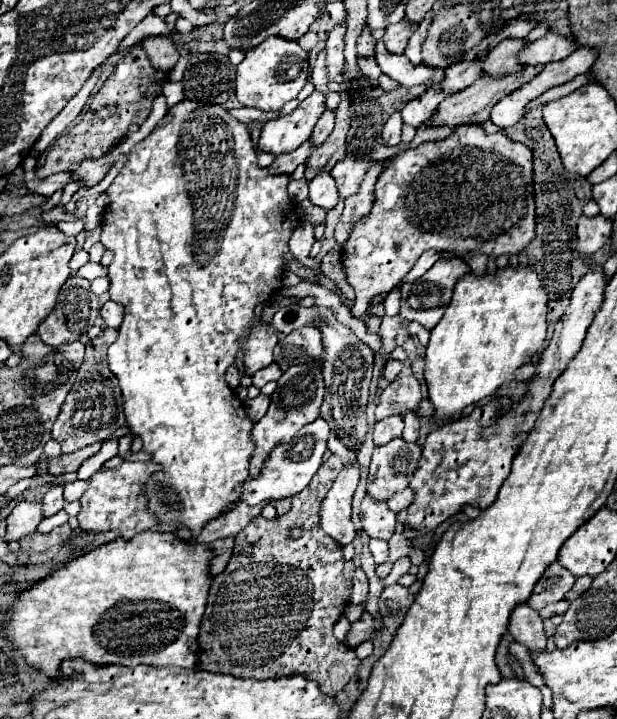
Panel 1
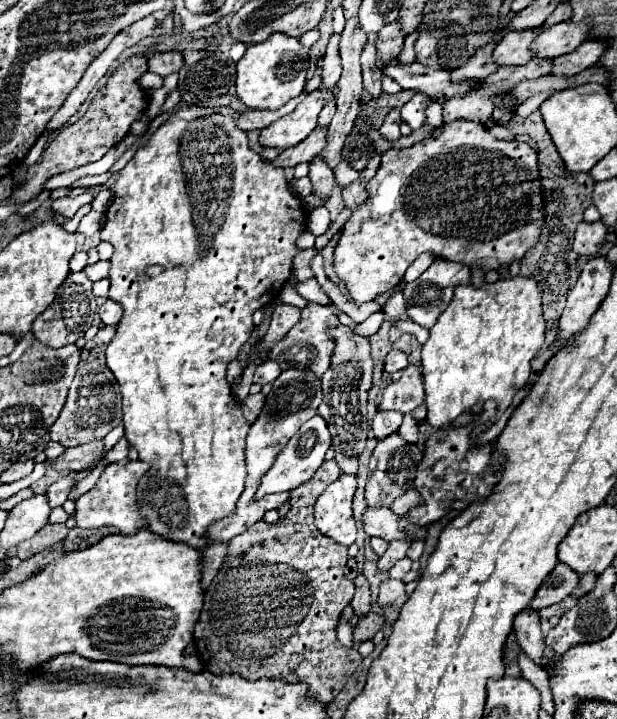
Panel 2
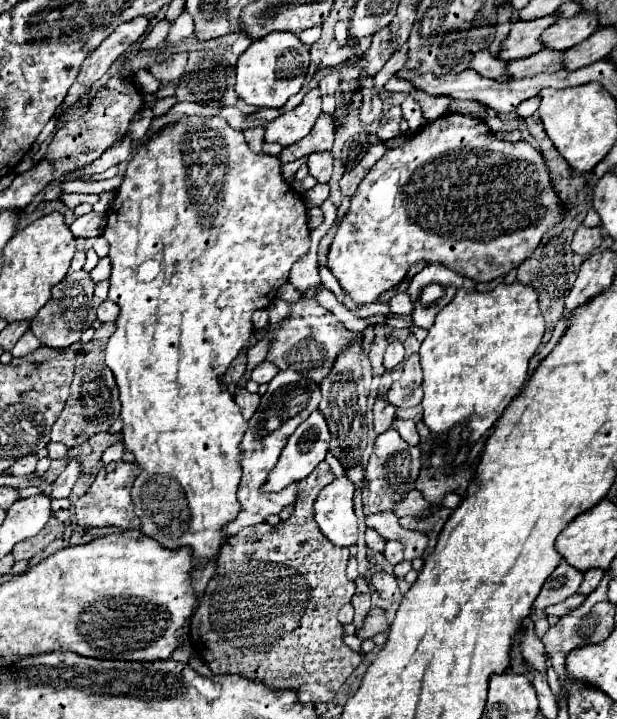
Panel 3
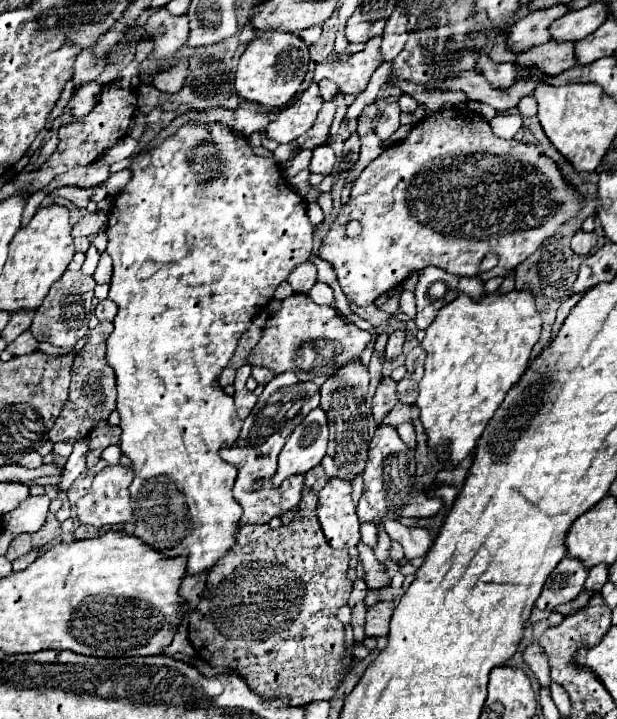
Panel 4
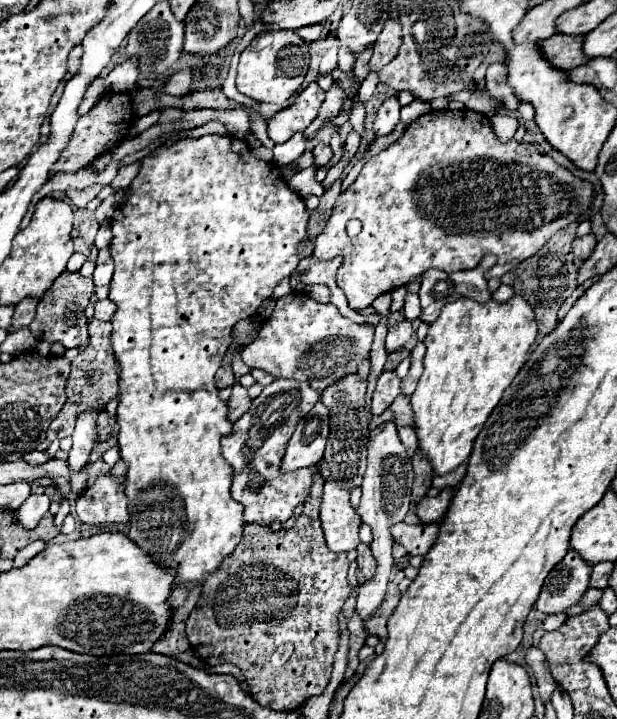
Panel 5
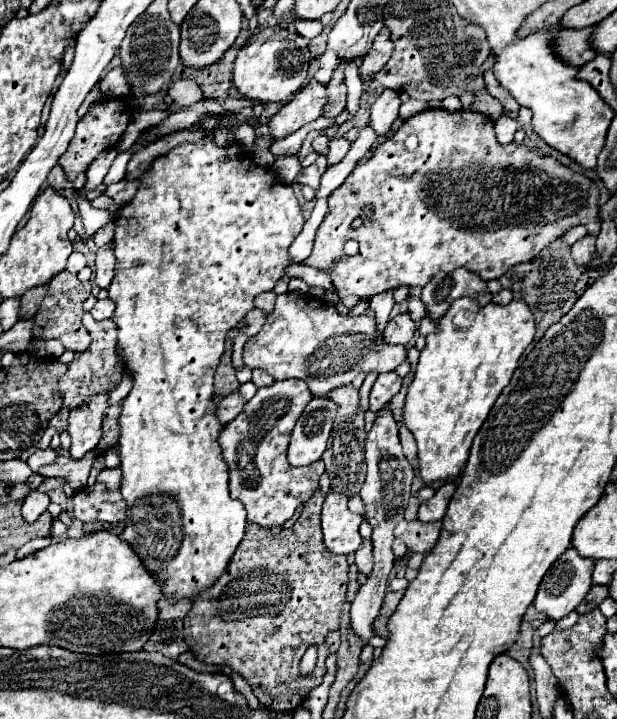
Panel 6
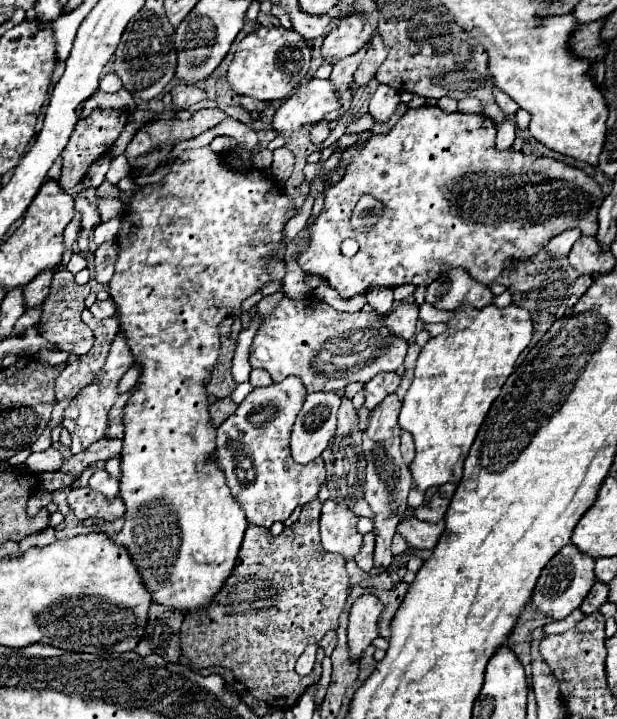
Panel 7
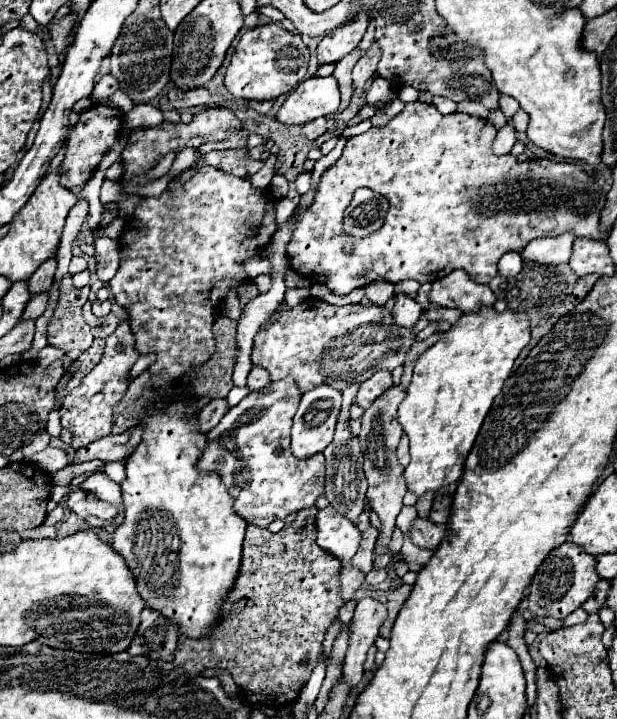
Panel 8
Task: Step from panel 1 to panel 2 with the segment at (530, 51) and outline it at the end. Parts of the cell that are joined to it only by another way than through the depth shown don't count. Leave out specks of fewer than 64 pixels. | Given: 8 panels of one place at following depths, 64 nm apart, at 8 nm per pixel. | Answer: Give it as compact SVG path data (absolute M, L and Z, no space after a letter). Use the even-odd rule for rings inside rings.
M558 22L546 28L534 42L532 50L538 58L556 58L572 52L588 38L588 24L584 22Z

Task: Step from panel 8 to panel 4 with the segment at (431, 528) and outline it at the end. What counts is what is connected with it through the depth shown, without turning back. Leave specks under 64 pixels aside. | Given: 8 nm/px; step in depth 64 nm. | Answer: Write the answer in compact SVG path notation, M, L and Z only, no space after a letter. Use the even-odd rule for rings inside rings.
M384 520L384 530L390 534L392 540L402 544L408 560L416 556L426 556L432 544L432 534L428 528L408 528L396 520Z

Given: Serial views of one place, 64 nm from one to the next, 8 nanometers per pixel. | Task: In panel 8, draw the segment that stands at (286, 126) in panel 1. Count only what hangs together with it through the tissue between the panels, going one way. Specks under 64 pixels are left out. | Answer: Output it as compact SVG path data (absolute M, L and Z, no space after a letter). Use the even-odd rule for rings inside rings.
M312 76L302 80L298 88L290 92L286 102L280 106L276 118L284 124L302 126L308 120L336 112L338 104L340 104L340 92L336 78Z

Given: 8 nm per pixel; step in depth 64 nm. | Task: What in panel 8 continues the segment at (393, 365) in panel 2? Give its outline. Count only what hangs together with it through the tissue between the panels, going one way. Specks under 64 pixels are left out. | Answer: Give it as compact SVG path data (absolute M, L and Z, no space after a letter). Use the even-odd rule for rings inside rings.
M400 292L400 294L396 294L394 296L396 298L396 304L394 304L394 308L392 308L392 314L394 314L394 320L400 324L400 326L412 326L418 318L420 318L420 314L422 314L422 308L420 308L420 304L416 304L408 294L404 294L404 292Z

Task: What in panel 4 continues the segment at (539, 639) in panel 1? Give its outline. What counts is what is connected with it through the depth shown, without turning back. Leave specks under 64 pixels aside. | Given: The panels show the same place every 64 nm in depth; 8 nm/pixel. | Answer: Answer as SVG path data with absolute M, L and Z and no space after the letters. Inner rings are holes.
M530 644L524 650L524 662L530 666L530 670L534 672L534 676L538 678L542 688L550 688L552 678L550 678L550 668L548 668L548 660L544 650L538 644Z

